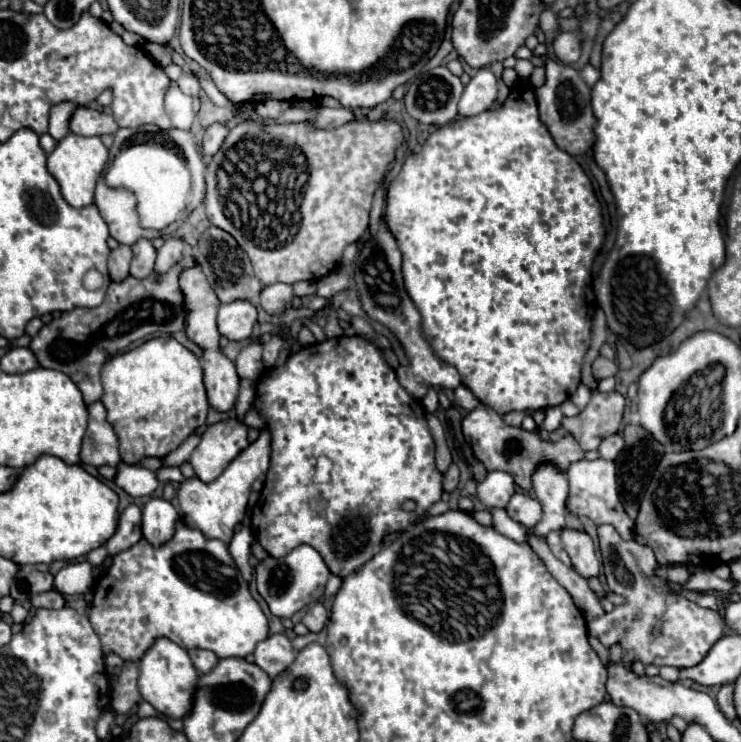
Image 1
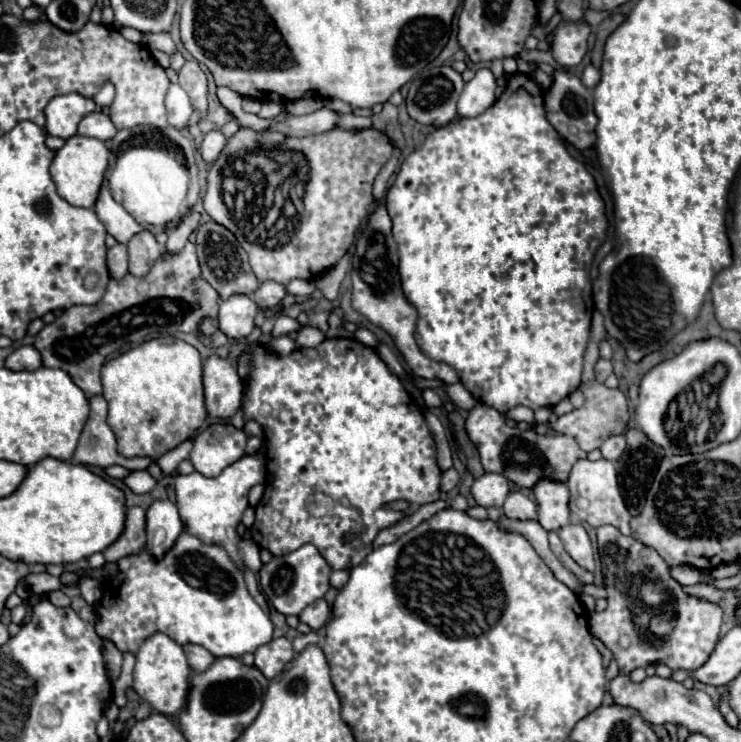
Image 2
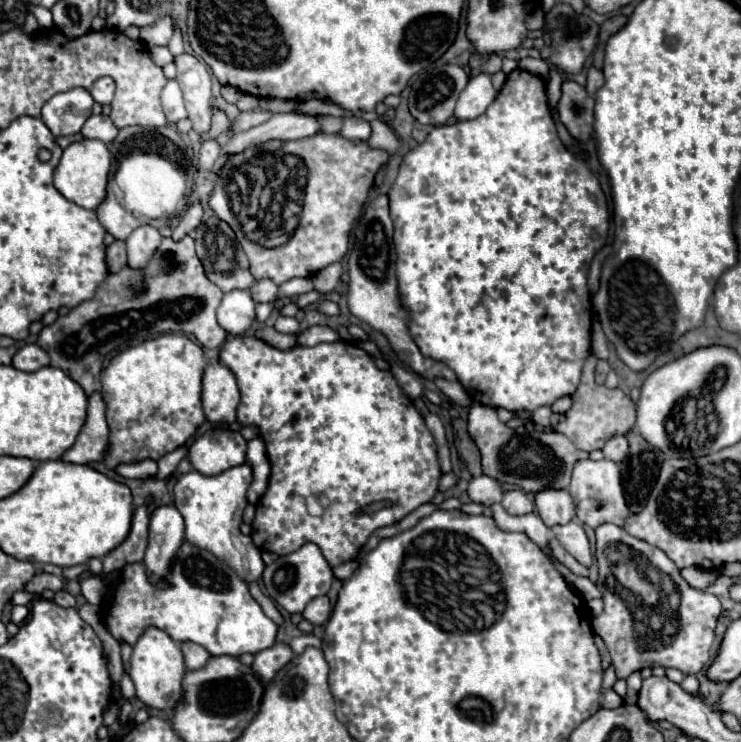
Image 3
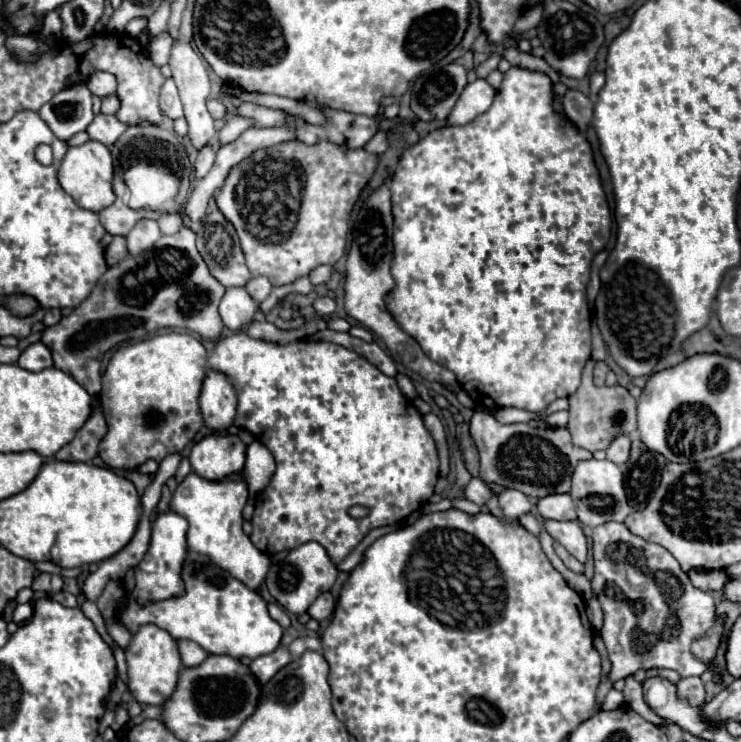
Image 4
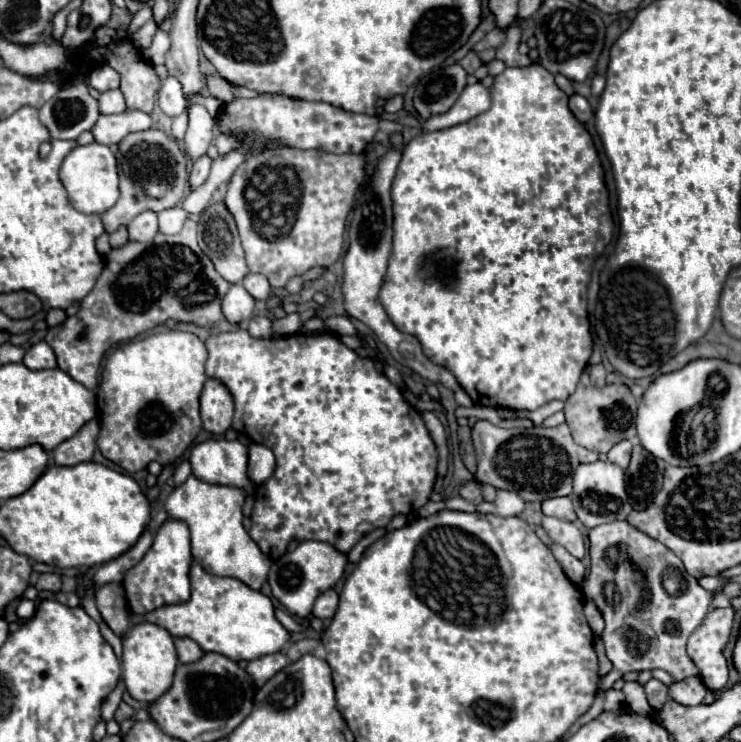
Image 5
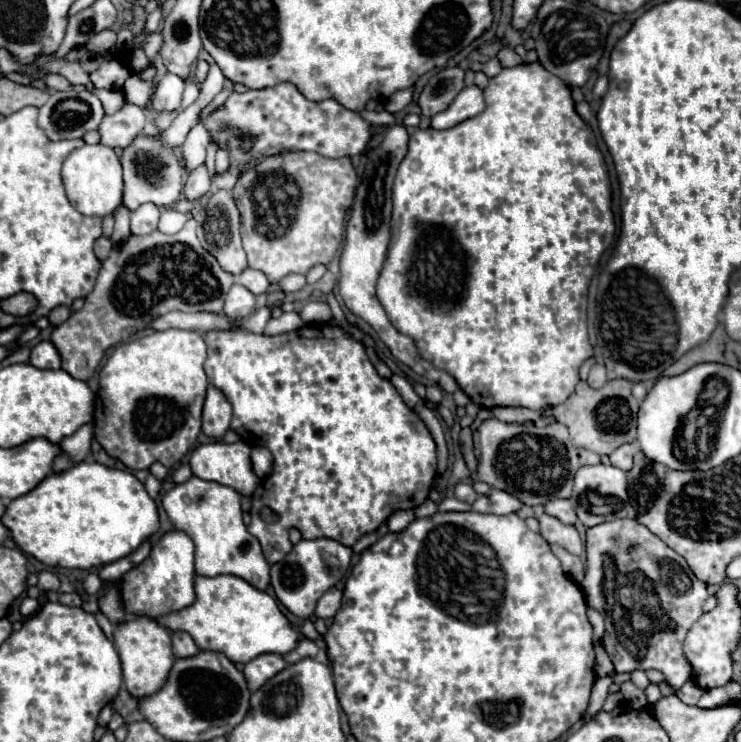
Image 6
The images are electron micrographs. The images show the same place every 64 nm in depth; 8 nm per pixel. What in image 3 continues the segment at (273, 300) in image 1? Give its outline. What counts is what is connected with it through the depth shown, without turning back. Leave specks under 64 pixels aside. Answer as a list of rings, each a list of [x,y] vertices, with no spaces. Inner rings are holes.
[[[256,280],[256,284],[248,292],[254,302],[270,302],[276,298],[278,286],[272,280]]]

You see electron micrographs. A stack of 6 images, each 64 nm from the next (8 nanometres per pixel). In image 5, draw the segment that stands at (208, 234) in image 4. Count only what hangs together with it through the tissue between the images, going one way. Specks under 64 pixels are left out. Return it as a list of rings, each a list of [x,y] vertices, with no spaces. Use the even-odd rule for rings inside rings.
[[[214,202],[198,216],[200,248],[214,262],[216,270],[232,284],[240,282],[248,274],[244,250],[238,238],[236,222],[224,202]]]

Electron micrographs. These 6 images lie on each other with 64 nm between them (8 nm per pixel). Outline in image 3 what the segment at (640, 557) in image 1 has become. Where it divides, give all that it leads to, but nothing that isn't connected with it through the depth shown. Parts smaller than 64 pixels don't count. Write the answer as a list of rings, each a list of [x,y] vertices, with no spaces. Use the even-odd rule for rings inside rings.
[[[602,524],[596,528],[596,562],[598,562],[598,590],[602,592],[604,612],[594,618],[592,628],[608,646],[616,678],[628,678],[646,666],[676,668],[685,675],[699,673],[709,659],[714,641],[714,628],[720,616],[720,600],[704,590],[692,588],[680,576],[680,568],[656,546],[626,534],[624,528],[616,524]]]

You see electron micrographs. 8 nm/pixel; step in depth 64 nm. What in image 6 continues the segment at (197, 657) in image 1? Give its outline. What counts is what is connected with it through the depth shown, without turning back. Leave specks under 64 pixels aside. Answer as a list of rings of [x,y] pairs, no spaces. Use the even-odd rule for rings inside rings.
[[[172,632],[172,652],[176,658],[194,656],[198,652],[198,646],[194,644],[192,636],[188,632]]]

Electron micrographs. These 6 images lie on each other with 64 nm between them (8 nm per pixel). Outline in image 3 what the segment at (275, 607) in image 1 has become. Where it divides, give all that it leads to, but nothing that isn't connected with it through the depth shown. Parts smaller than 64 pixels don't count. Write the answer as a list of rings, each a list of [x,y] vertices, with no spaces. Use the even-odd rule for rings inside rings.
[[[308,542],[302,548],[298,548],[296,552],[280,556],[276,562],[268,564],[262,580],[264,580],[268,596],[278,606],[282,606],[286,612],[294,614],[294,612],[302,612],[310,600],[324,596],[330,590],[330,586],[334,582],[334,572],[332,572],[332,566],[326,562],[324,554],[320,552],[320,548],[312,542]]]

